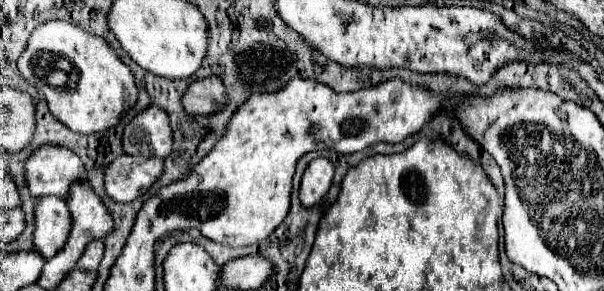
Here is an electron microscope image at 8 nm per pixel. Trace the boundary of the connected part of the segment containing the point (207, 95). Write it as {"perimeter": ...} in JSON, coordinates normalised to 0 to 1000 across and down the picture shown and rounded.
{"perimeter":[[[363,265],[320,278],[303,326],[303,361],[313,395],[353,395],[376,361],[376,306]]]}

